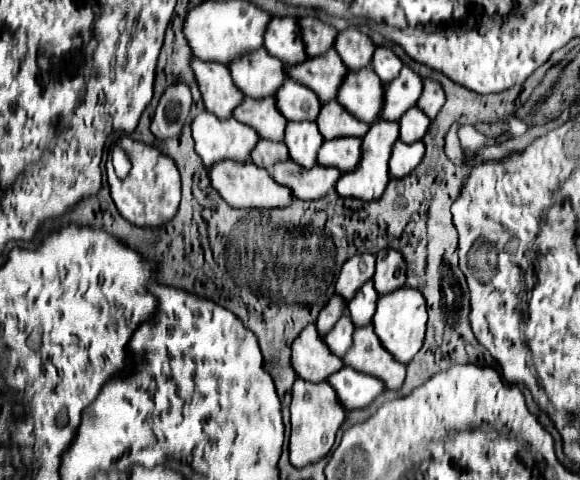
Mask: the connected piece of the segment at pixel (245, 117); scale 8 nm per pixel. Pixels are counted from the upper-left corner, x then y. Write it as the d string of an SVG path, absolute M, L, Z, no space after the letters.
M273 96L263 98L263 100L243 98L243 104L239 104L239 108L235 108L233 118L237 118L239 122L255 128L255 132L259 132L261 138L275 140L275 142L283 140L287 120L277 110Z

